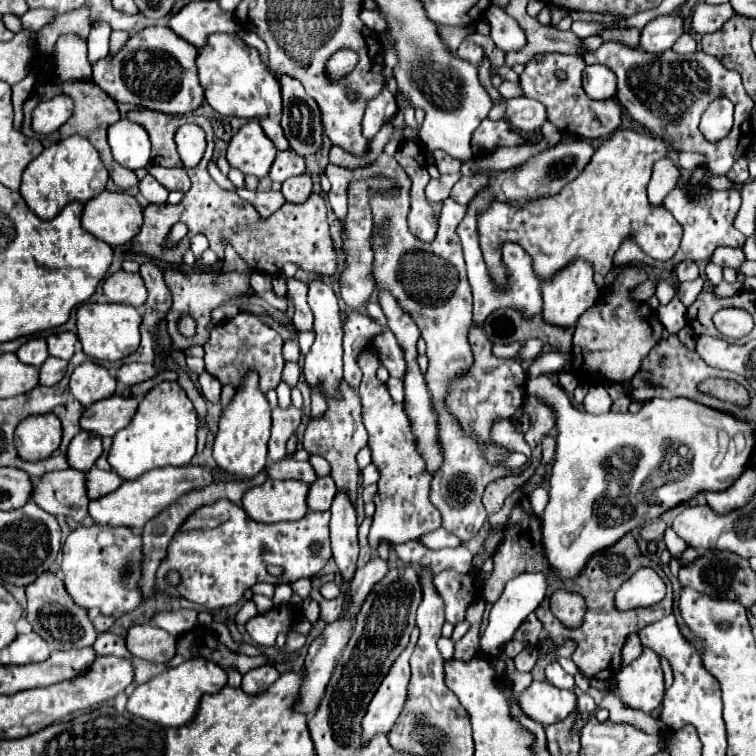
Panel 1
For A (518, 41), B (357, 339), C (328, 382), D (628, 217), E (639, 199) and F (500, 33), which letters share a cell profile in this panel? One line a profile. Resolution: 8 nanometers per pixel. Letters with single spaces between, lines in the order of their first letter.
A F
B
C
D E

